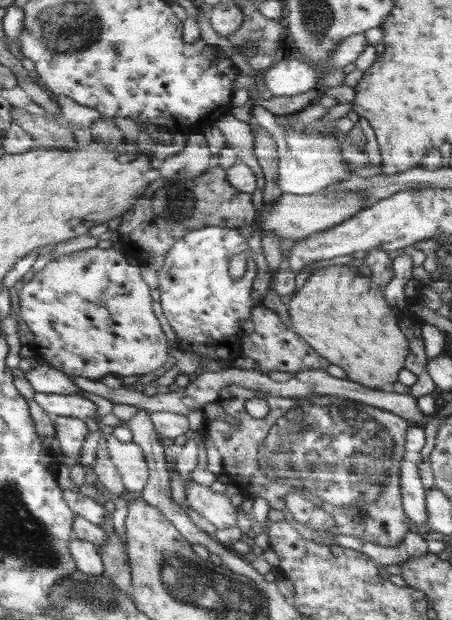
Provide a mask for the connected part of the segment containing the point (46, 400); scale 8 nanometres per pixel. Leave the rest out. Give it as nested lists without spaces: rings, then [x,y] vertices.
[[[36,391],[36,402],[53,418],[75,416],[79,418],[95,417],[99,406],[79,393],[64,395]]]

